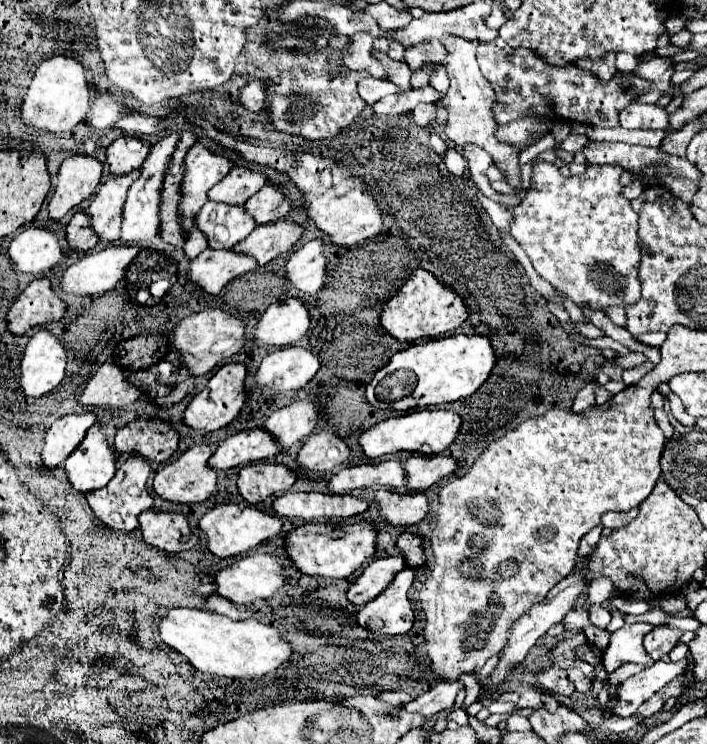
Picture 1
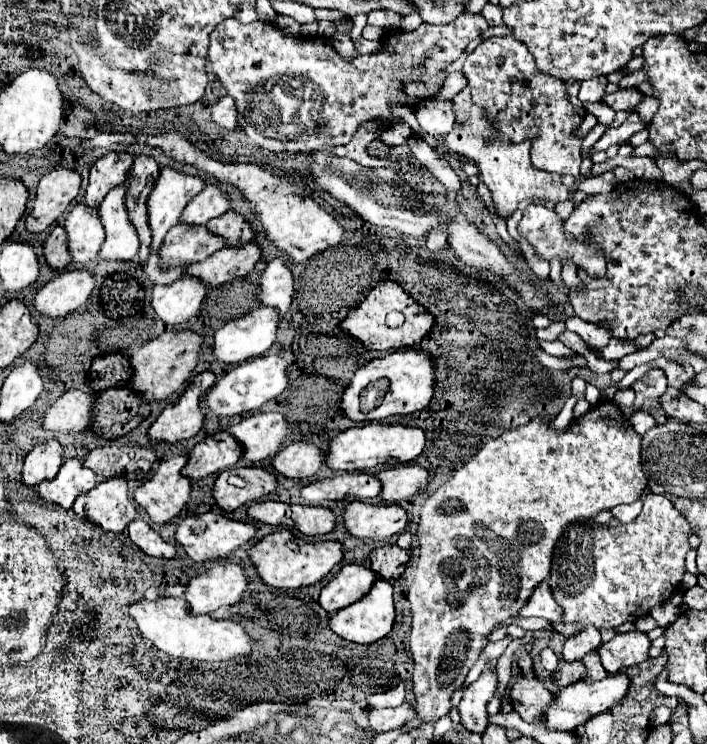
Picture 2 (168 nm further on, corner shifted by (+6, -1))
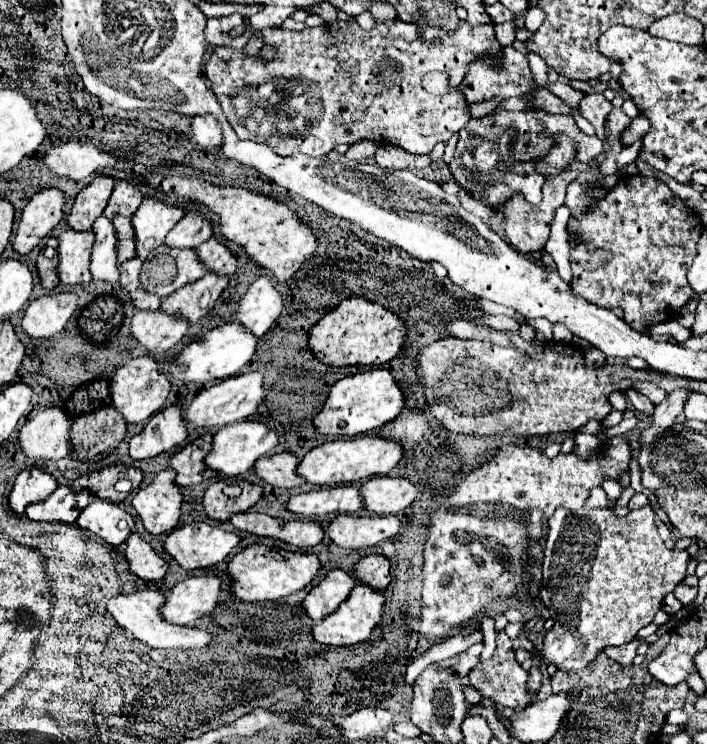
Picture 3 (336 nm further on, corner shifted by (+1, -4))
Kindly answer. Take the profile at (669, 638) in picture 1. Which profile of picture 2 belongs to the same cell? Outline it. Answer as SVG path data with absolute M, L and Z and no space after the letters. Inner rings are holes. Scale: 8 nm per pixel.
M626 632L610 640L608 644L602 644L600 658L604 660L604 668L608 674L618 674L620 668L630 668L634 664L640 664L642 660L648 660L648 650L652 642L644 632Z

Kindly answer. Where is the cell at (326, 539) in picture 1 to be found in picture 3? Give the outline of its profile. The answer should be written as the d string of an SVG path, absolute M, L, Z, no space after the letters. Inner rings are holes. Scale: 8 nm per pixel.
M251 545L243 551L239 551L229 563L227 563L227 575L231 579L229 589L233 597L241 603L259 603L259 601L273 601L287 597L305 585L311 583L311 579L317 575L321 563L317 555L303 555L303 553L291 553L291 551L277 551L267 545Z

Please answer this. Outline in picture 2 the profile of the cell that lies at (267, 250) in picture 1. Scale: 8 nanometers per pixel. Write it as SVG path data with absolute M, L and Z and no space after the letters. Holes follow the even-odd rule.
M246 242L236 246L224 246L202 262L188 266L186 274L198 276L208 286L220 286L234 278L252 272L256 262L262 258L262 246L258 242Z

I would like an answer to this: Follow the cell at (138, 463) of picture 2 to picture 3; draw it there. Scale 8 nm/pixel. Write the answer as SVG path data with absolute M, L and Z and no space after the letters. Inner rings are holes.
M109 465L105 469L87 473L83 477L79 477L75 481L73 491L81 491L81 489L91 489L91 493L103 501L111 501L117 503L117 491L113 489L115 483L119 479L129 479L133 487L139 487L143 473L133 469L133 467L125 467L125 465Z

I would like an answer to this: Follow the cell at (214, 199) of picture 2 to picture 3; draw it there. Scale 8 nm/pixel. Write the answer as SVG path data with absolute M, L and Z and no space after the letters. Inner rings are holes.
M187 213L165 237L167 247L177 249L195 249L211 237L211 225L199 213Z

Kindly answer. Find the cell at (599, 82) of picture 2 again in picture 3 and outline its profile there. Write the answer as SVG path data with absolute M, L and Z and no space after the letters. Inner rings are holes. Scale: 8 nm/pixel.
M589 93L579 103L579 115L585 117L595 127L595 133L603 141L603 150L607 153L612 151L612 146L609 145L603 131L605 131L605 119L607 119L607 115L609 115L611 109L613 109L611 103L605 101L601 93Z

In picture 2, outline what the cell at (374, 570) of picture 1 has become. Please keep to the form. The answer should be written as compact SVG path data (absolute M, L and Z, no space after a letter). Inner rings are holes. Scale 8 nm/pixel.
M364 564L344 566L336 574L336 578L332 578L324 586L324 590L320 594L320 606L324 610L328 610L330 614L334 614L344 606L354 604L354 600L360 600L370 590L370 586L374 584L376 578L378 578L378 574Z

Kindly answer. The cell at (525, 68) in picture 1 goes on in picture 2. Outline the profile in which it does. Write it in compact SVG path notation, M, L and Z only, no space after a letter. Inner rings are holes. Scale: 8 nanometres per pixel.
M514 36L482 40L466 56L464 74L472 88L472 102L490 110L490 114L498 118L498 128L502 128L510 140L524 140L530 132L534 134L530 156L535 168L568 176L580 174L582 141L574 138L574 130L582 124L582 114L570 104L566 82L540 72L524 42Z

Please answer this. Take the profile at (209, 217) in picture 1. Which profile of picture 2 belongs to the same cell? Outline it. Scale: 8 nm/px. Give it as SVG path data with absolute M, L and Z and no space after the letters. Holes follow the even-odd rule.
M176 224L160 248L162 266L200 262L224 246L226 240L214 234L206 224Z

